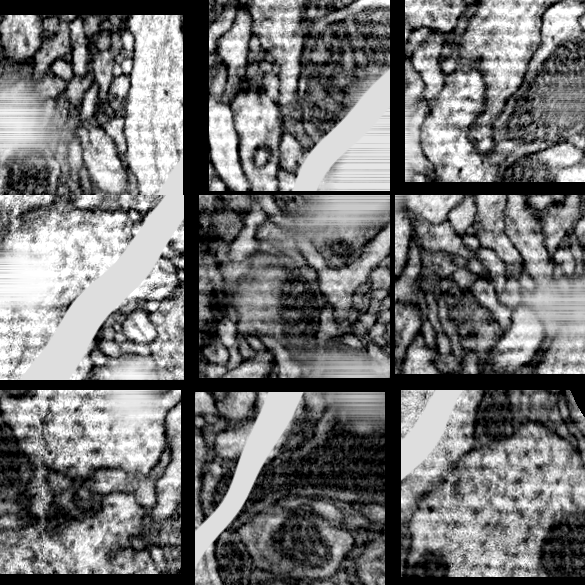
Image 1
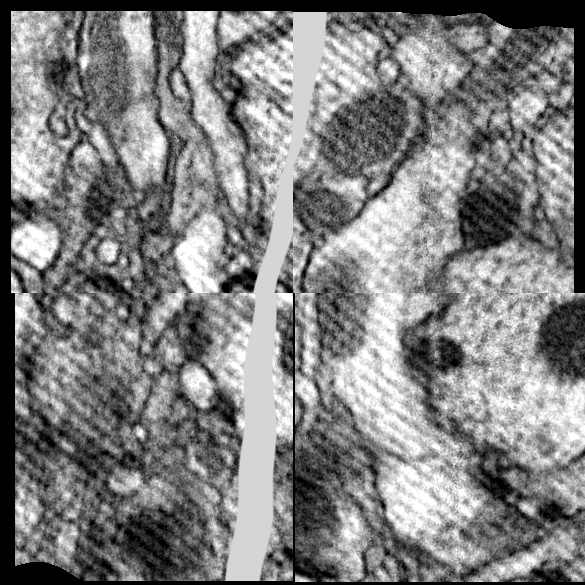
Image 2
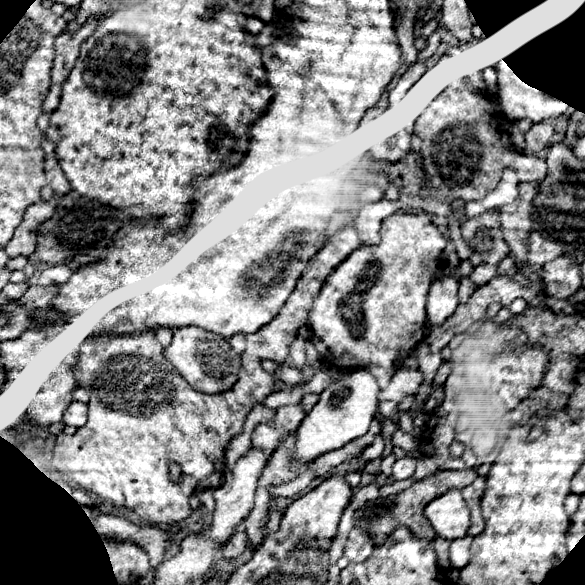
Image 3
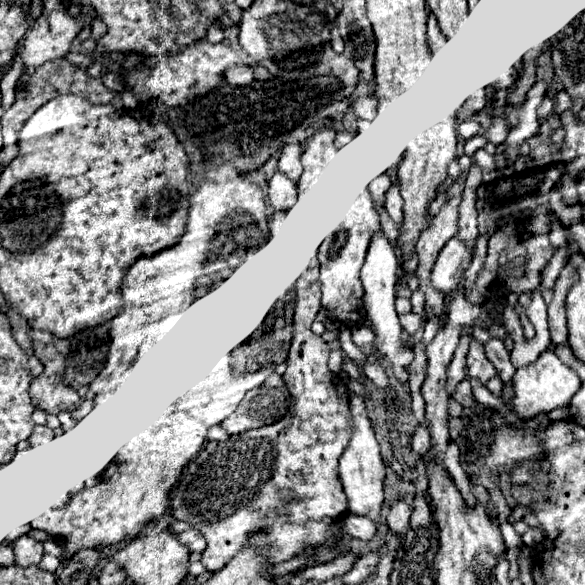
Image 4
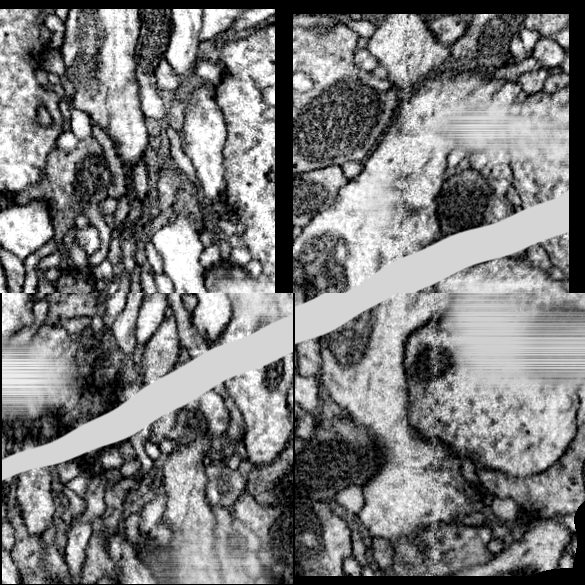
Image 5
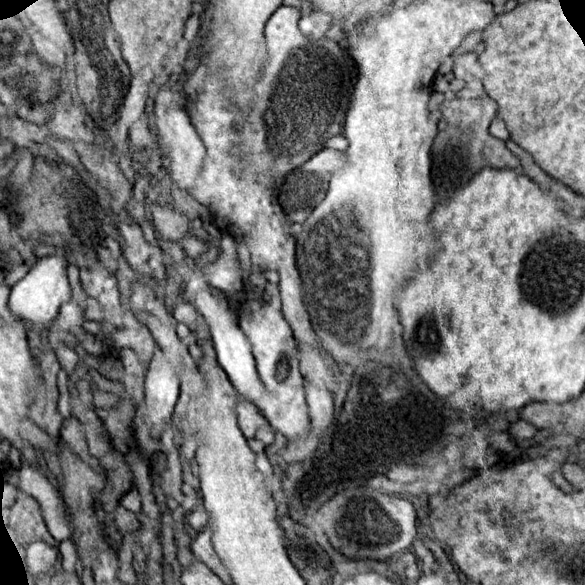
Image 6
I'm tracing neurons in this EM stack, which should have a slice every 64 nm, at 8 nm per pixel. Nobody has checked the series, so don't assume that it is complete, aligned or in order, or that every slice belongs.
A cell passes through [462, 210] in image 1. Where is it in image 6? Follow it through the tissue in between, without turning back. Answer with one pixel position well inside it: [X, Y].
[71, 315]

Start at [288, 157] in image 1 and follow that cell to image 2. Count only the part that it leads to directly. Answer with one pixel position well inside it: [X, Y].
[304, 387]

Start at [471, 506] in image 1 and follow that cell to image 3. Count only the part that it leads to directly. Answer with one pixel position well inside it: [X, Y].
[154, 93]

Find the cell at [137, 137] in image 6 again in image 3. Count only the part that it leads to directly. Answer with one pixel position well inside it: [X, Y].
[236, 544]

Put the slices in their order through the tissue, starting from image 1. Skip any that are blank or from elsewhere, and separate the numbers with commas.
1, 6, 4, 5, 2, 3

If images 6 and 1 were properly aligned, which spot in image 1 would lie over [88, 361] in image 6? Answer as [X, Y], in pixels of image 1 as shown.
[461, 277]

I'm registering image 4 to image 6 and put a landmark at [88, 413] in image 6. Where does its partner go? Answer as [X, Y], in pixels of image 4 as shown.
[533, 253]

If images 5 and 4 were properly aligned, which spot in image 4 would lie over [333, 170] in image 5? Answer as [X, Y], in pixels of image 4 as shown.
[239, 429]

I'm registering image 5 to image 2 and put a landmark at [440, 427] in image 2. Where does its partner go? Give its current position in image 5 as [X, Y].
[430, 431]

